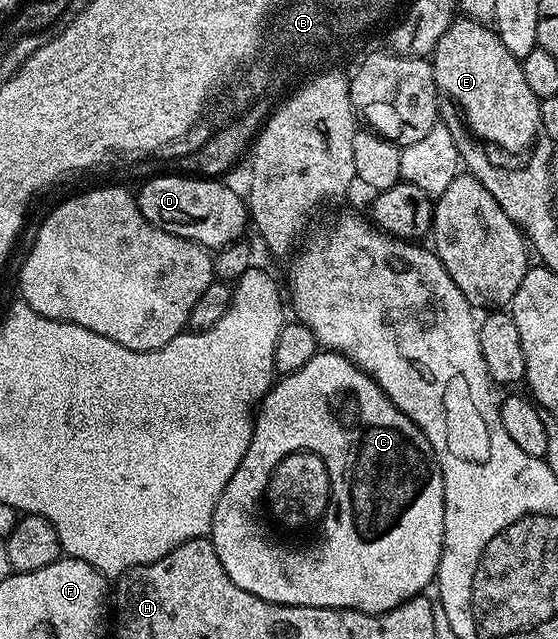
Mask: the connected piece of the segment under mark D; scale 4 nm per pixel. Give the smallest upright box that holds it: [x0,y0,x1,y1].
[136,175,248,251]

